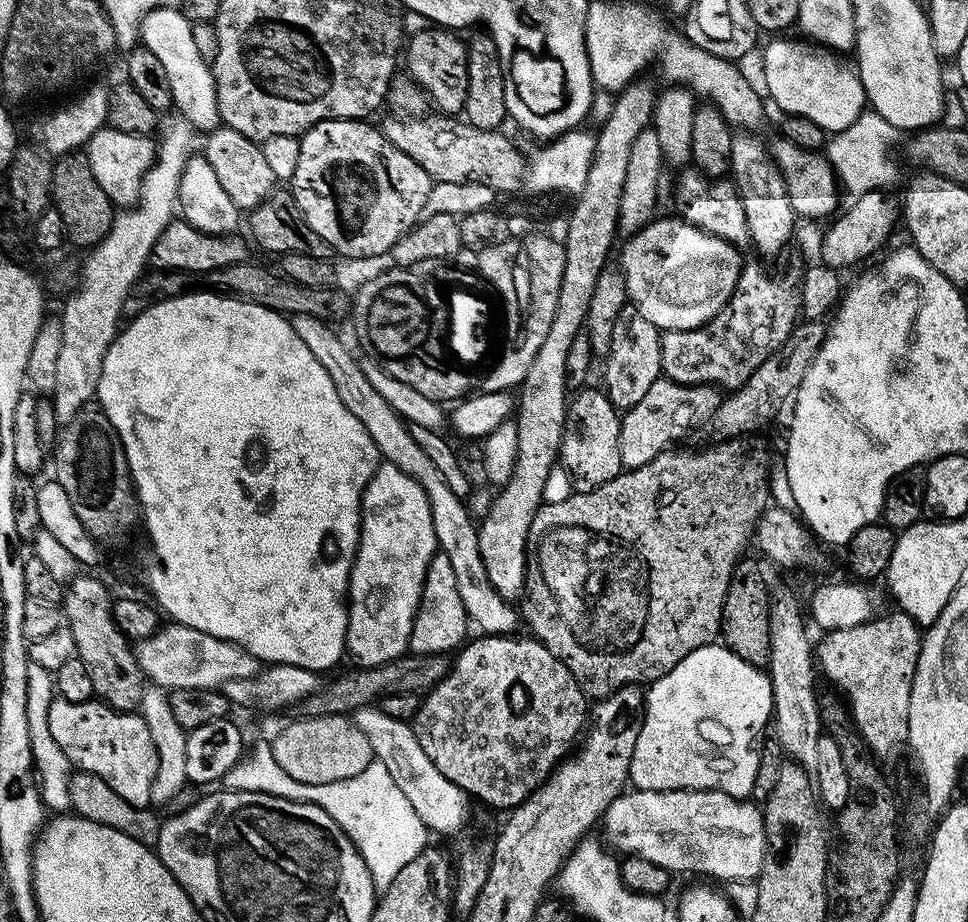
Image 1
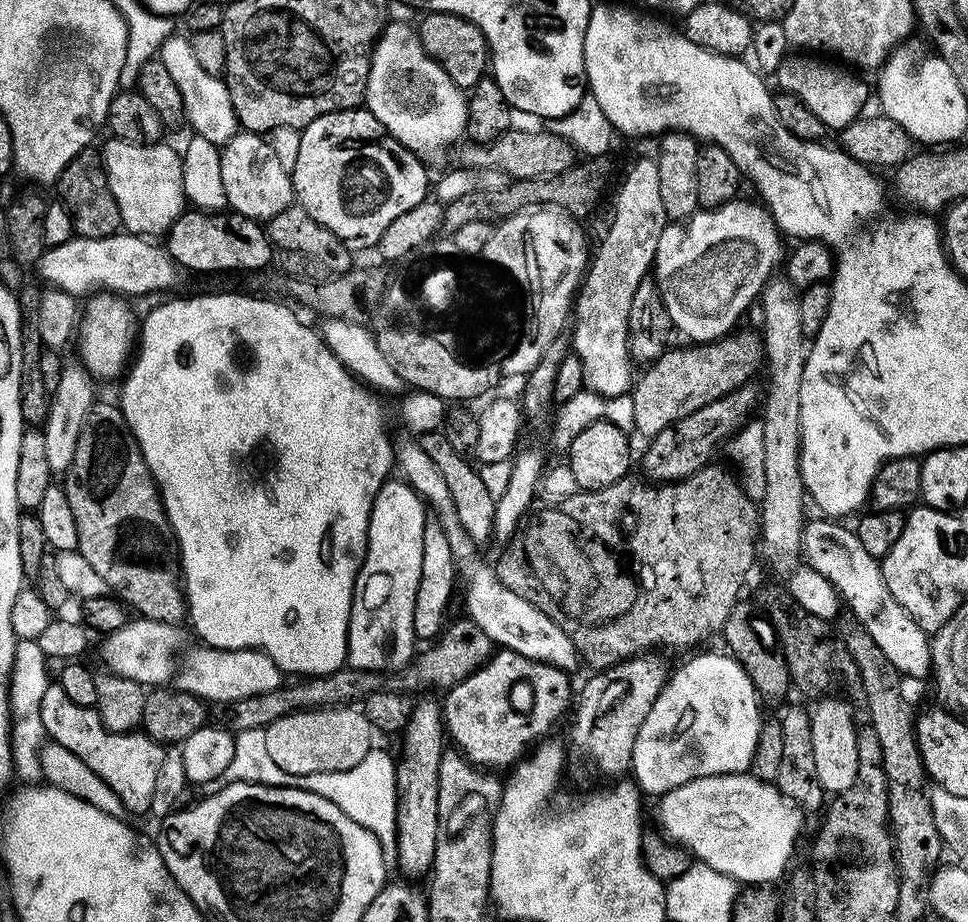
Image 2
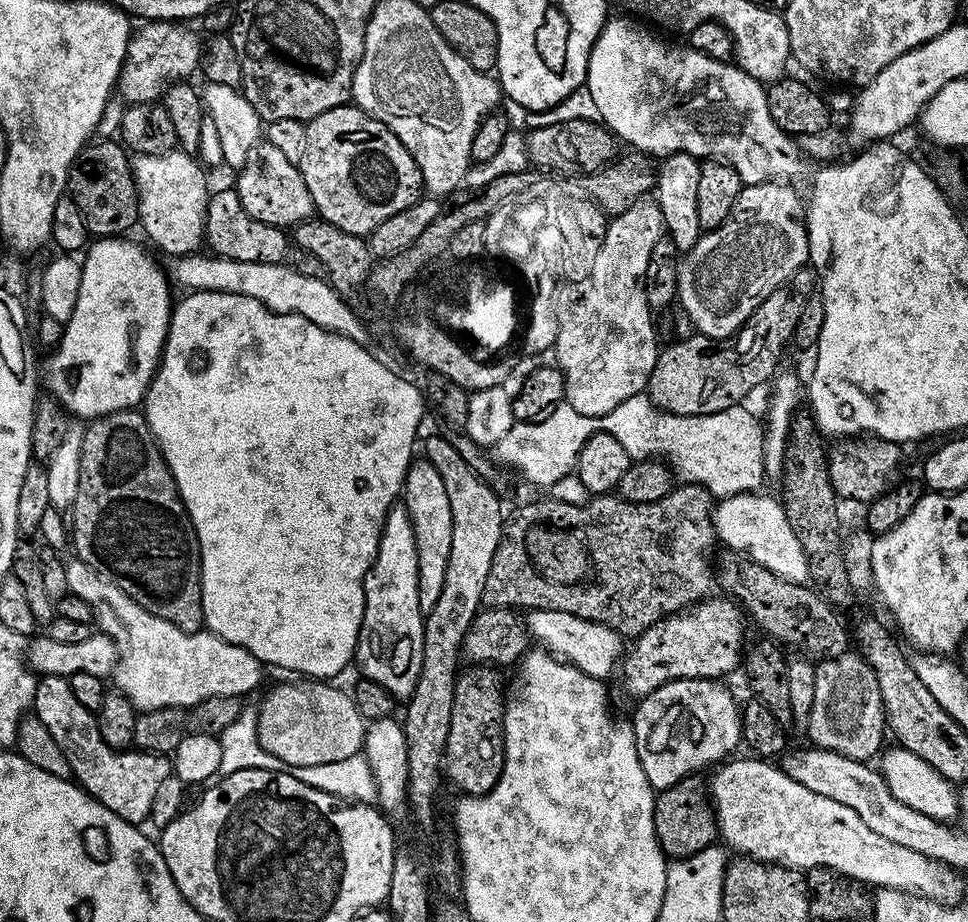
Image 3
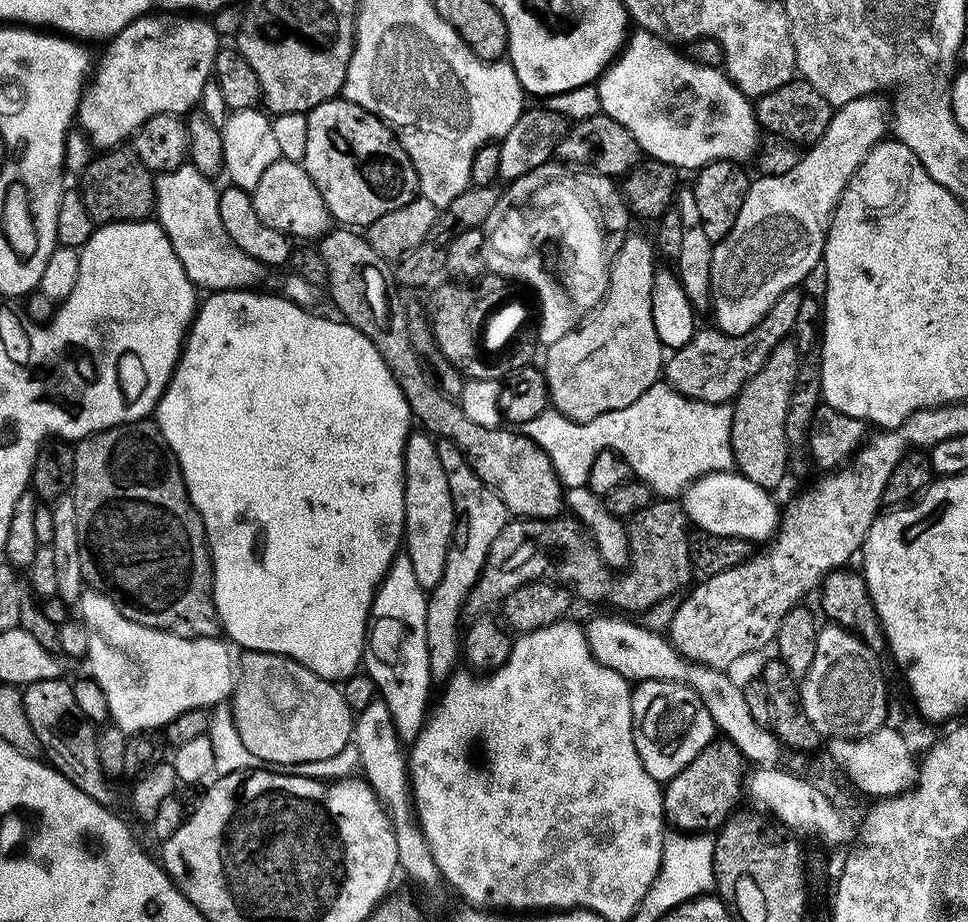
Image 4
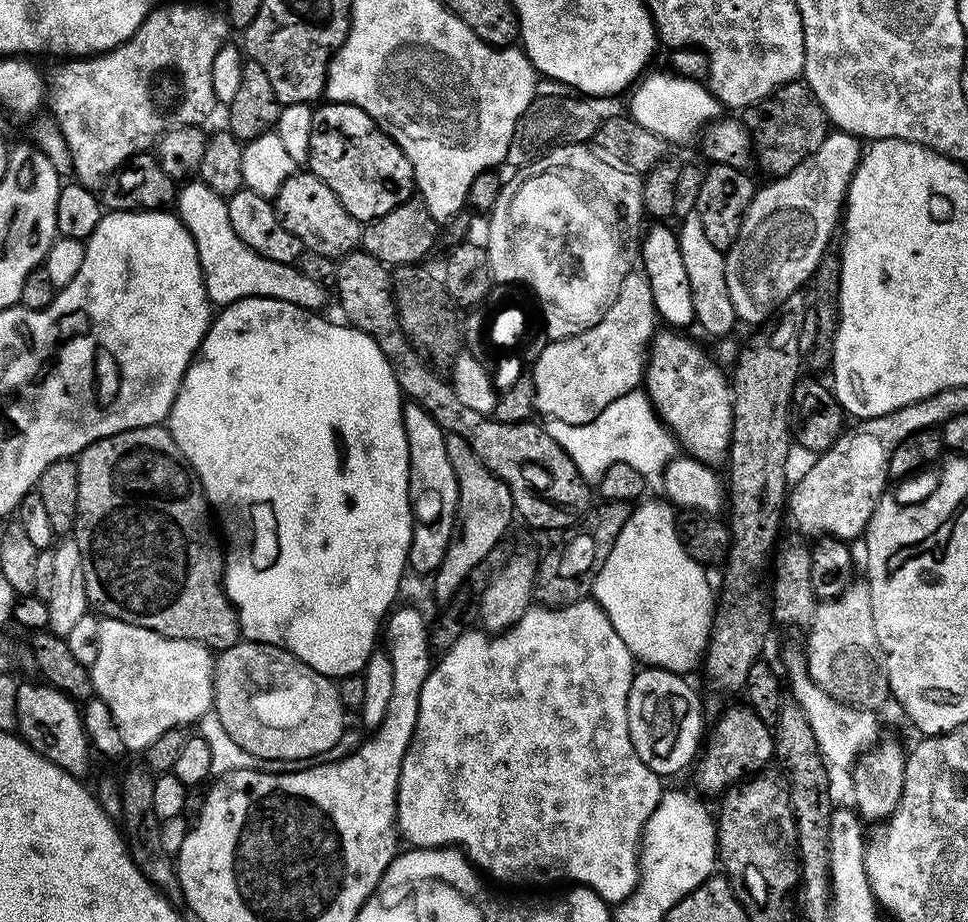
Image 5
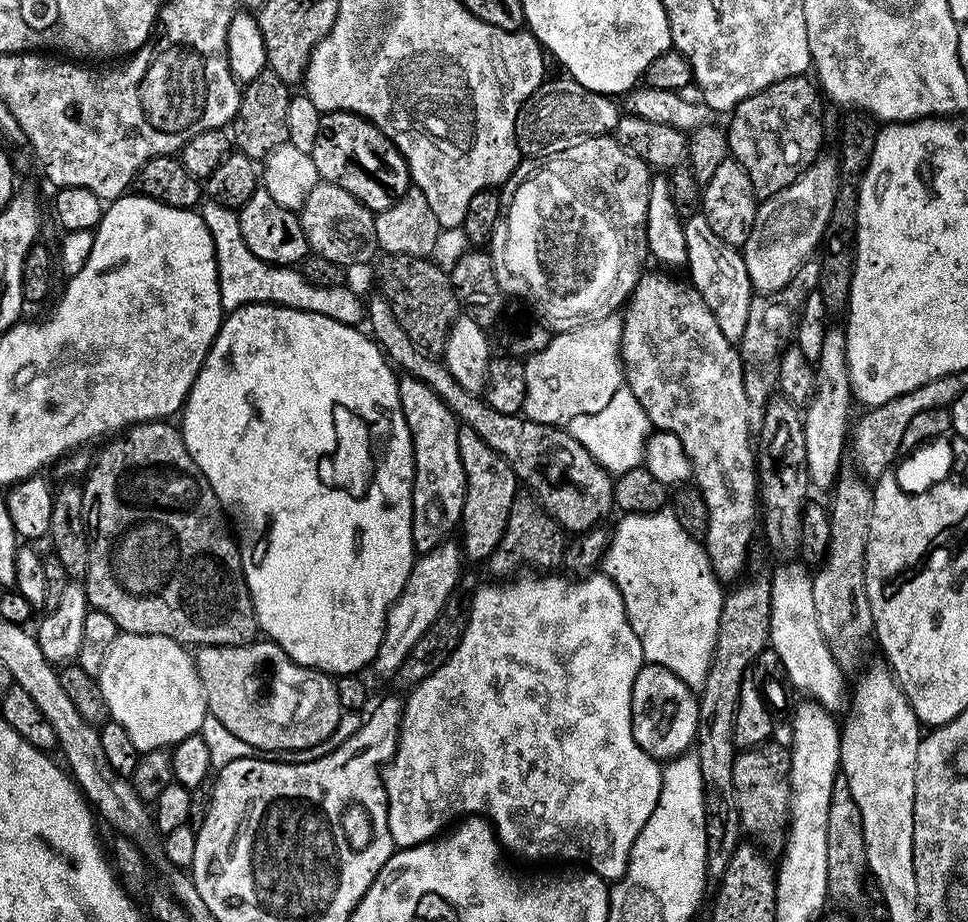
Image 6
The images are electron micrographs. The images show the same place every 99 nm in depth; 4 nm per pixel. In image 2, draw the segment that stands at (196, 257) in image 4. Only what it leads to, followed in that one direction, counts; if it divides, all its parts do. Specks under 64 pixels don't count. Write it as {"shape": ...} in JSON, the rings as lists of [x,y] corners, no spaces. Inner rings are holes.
{"shape":[[[115,138],[109,139],[109,141],[109,144],[102,148],[104,169],[110,182],[110,194],[114,194],[114,202],[118,202],[123,231],[147,238],[163,237],[177,218],[186,210],[181,153],[177,150],[175,152],[167,142],[135,144]]]}

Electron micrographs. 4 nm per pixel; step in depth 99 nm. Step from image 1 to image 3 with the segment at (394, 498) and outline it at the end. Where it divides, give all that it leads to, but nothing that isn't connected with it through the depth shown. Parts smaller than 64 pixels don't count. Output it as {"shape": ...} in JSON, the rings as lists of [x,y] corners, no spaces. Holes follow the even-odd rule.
{"shape":[[[394,506],[382,530],[382,538],[378,542],[378,554],[370,566],[364,579],[364,617],[356,643],[355,663],[360,663],[363,679],[378,682],[378,686],[386,686],[397,701],[407,701],[414,686],[418,682],[418,674],[422,670],[422,646],[424,645],[424,617],[418,606],[418,550],[414,540],[414,526],[410,522],[410,514],[403,506]]]}

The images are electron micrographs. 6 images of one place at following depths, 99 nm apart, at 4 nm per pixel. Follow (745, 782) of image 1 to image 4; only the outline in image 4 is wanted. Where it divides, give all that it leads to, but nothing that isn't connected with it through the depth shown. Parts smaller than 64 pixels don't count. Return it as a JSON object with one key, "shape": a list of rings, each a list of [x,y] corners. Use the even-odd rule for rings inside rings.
{"shape":[[[641,680],[632,688],[632,733],[646,774],[661,782],[673,780],[717,735],[710,710],[694,689],[674,680]]]}

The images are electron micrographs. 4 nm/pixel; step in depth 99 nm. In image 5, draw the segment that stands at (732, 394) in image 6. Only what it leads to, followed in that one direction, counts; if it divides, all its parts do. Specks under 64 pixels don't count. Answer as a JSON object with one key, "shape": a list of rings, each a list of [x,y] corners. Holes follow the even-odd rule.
{"shape":[[[680,330],[663,331],[657,331],[650,341],[642,388],[661,423],[689,457],[711,466],[723,465],[727,461],[728,447],[732,441],[734,414],[729,377],[710,355],[709,349],[684,336],[688,334]]]}

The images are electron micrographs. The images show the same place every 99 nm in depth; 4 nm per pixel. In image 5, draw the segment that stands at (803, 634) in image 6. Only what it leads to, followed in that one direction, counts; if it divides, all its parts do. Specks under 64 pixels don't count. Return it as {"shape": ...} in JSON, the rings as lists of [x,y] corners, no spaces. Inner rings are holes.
{"shape":[[[803,651],[788,652],[784,656],[784,668],[788,671],[786,684],[792,687],[791,699],[801,708],[802,714],[810,722],[814,730],[814,738],[817,739],[817,748],[833,769],[851,769],[856,761],[877,743],[880,728],[876,725],[875,715],[865,714],[861,709],[854,708],[850,704],[844,704],[835,700],[830,694],[826,694],[812,680],[808,672],[808,662]]]}

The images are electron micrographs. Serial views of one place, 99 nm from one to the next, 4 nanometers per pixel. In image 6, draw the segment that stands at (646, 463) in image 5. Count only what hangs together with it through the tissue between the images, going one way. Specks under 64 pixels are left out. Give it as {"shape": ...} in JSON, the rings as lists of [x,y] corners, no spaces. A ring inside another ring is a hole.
{"shape":[[[622,386],[606,406],[595,414],[572,418],[566,431],[611,475],[617,476],[643,463],[647,440],[652,432],[648,415],[633,392]]]}

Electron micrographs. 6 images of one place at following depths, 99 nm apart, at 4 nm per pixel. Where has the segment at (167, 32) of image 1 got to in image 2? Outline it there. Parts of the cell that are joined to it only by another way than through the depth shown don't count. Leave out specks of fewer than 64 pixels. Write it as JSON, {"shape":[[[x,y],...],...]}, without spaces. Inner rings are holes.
{"shape":[[[180,34],[169,36],[160,47],[158,58],[170,70],[170,78],[178,85],[178,90],[182,93],[184,103],[185,121],[192,120],[191,131],[197,136],[206,138],[207,141],[219,146],[229,144],[236,137],[238,125],[236,122],[236,111],[230,102],[228,86],[219,76],[206,74],[202,66],[198,66],[198,61],[194,59],[191,39],[180,37]]]}

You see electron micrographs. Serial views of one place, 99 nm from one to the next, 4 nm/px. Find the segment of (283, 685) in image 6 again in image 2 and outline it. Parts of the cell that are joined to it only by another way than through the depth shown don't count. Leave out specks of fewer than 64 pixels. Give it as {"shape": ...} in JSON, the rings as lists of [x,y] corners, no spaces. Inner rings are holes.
{"shape":[[[356,706],[312,708],[309,712],[295,712],[286,718],[278,718],[278,722],[265,728],[264,733],[266,734],[266,754],[270,754],[270,758],[278,767],[286,770],[289,778],[350,770],[350,766],[358,766],[358,762],[362,762],[362,758],[366,758],[366,754],[374,746],[372,724],[364,717],[363,711]]]}

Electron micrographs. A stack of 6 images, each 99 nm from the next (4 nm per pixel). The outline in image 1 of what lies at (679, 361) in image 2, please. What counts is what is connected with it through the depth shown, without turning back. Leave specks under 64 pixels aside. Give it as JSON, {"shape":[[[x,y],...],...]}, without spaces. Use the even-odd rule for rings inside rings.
{"shape":[[[661,376],[658,377],[652,386],[648,388],[644,397],[636,405],[623,413],[620,424],[620,462],[621,465],[628,470],[633,468],[641,468],[648,465],[654,460],[658,453],[667,451],[676,440],[680,439],[682,432],[694,424],[700,423],[702,420],[707,421],[716,408],[720,405],[722,399],[721,391],[710,384],[680,384]]]}

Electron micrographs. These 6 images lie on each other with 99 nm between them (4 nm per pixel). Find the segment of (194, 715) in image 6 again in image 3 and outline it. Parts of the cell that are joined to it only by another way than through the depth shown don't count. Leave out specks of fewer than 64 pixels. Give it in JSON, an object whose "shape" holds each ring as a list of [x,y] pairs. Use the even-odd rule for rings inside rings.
{"shape":[[[75,558],[65,563],[69,593],[92,607],[99,631],[116,641],[118,659],[115,687],[141,713],[159,708],[193,708],[198,702],[215,696],[239,696],[252,692],[260,684],[262,665],[250,650],[213,636],[207,630],[184,632],[178,626],[150,614],[114,582],[102,578],[98,570]]]}

